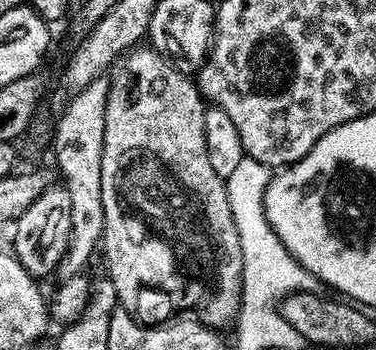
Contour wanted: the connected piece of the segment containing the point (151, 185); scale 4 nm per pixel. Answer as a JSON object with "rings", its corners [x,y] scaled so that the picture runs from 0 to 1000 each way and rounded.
{"rings":[[[378,126],[338,143],[293,189],[277,309],[277,423],[266,457],[266,560],[277,583],[277,651],[266,714],[269,723],[282,723],[279,780],[309,823],[314,874],[340,889],[348,903],[362,911],[441,914],[465,891],[503,891],[527,906],[545,931],[564,931],[590,949],[598,946],[598,931],[625,929],[633,889],[644,880],[644,723],[638,674],[628,663],[628,629],[617,629],[617,594],[606,583],[598,517],[574,503],[564,466],[553,460],[553,423],[543,400],[543,331],[551,311],[551,294],[527,260],[519,226],[471,200],[434,154],[396,129]]]}

